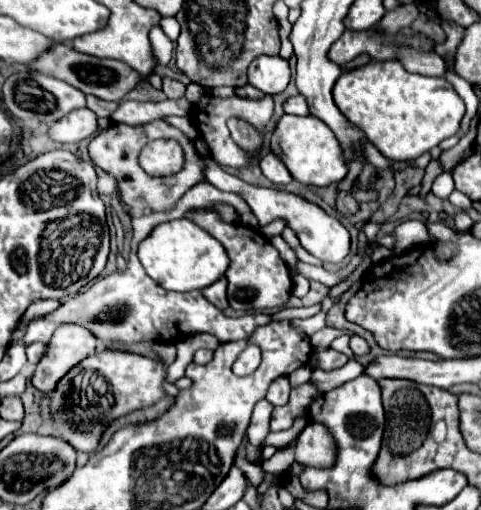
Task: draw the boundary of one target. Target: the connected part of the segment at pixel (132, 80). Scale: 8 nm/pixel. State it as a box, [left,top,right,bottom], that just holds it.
[31,44,141,102]

